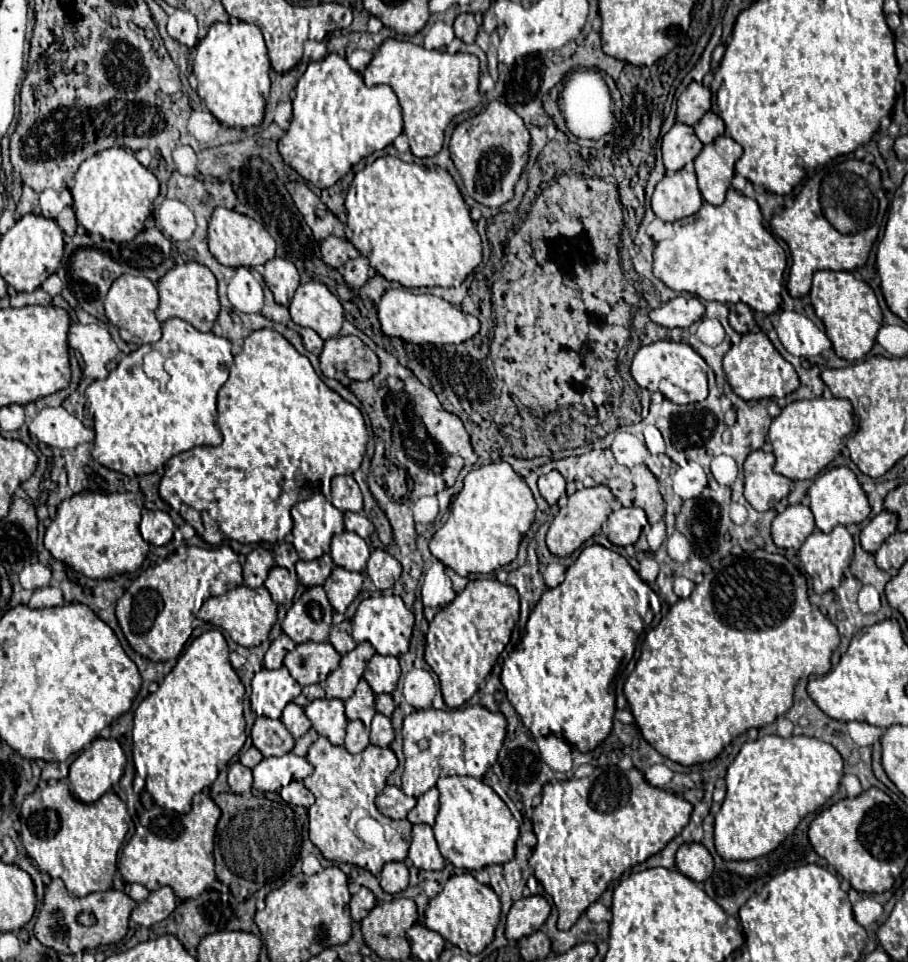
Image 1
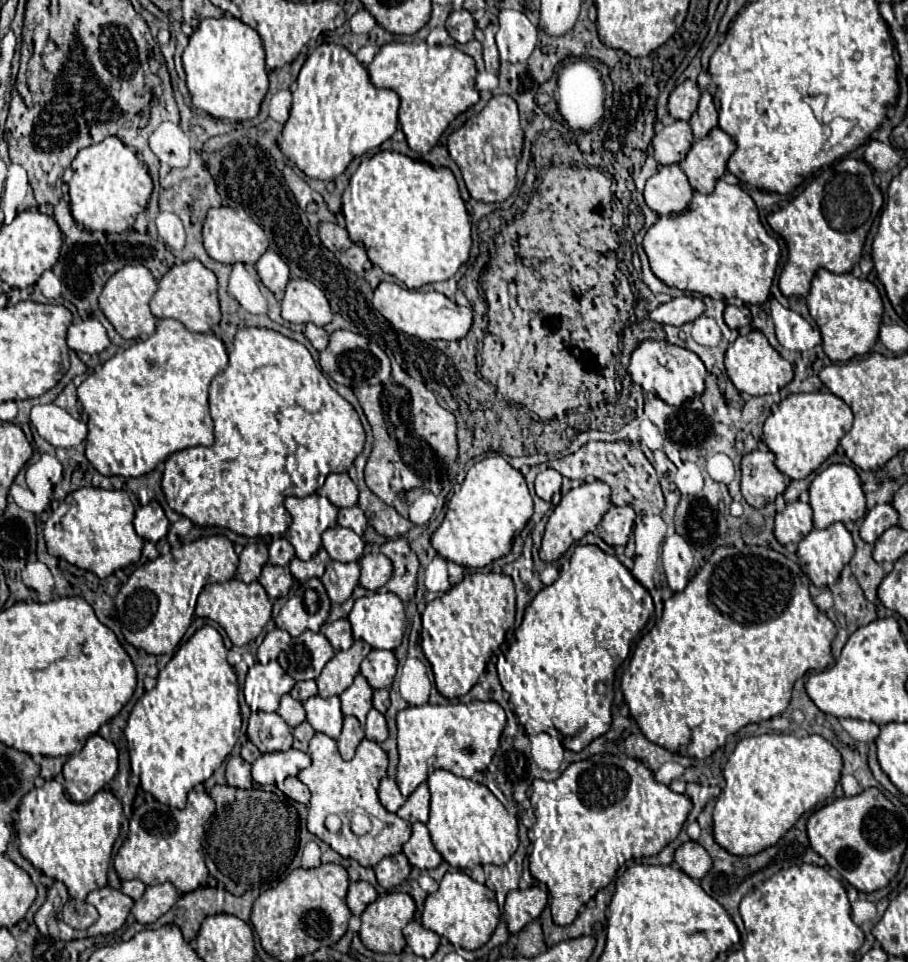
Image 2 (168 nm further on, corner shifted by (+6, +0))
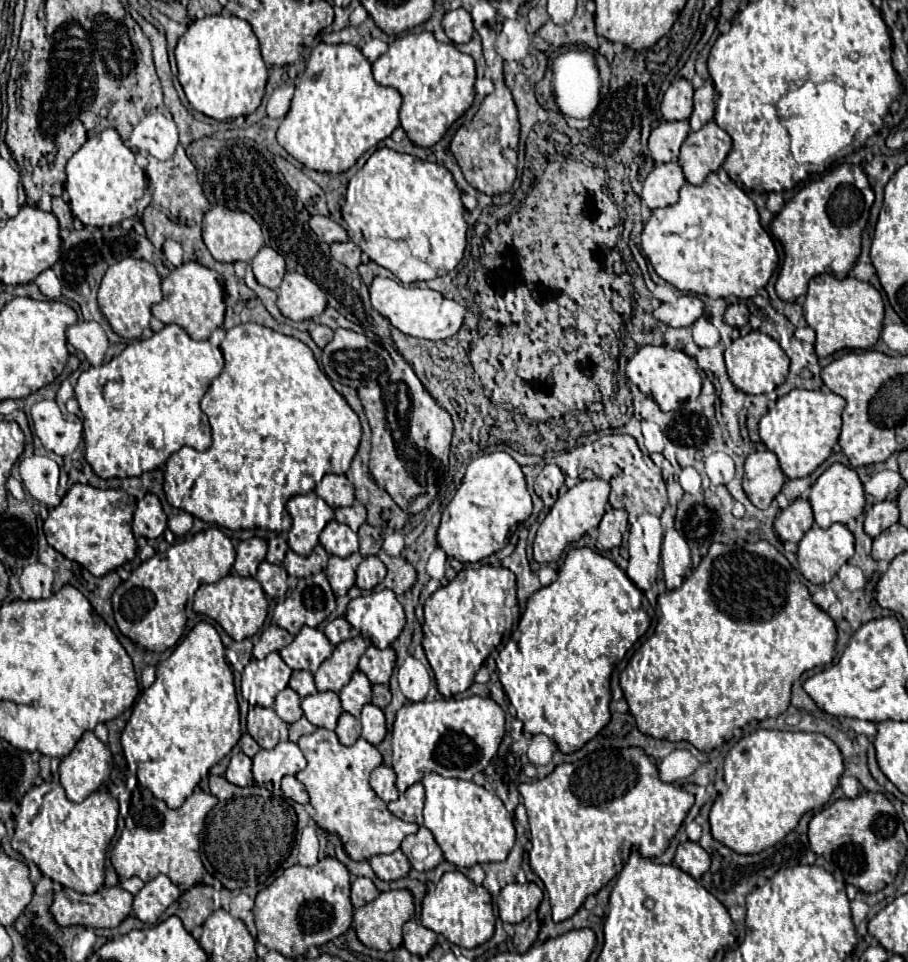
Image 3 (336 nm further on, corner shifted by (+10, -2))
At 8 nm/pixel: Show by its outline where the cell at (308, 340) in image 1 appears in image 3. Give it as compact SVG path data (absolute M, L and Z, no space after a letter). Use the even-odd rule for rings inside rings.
M315 326L309 334L311 334L313 342L315 342L319 348L323 348L323 346L333 338L333 330L327 328L327 326Z

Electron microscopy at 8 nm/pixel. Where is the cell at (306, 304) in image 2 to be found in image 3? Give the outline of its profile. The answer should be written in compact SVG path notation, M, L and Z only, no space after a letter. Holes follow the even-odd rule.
M297 272L285 274L277 294L277 308L285 318L293 322L311 320L321 316L325 306L325 292L315 282Z

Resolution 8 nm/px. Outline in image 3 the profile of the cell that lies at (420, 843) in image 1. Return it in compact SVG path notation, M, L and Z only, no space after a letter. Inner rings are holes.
M419 826L419 830L415 834L407 836L401 842L401 850L409 858L411 866L419 872L431 870L443 860L441 848L437 846L433 834L425 826Z

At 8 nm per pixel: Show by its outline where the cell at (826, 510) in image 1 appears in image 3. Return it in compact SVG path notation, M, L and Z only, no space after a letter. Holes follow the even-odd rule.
M833 464L811 486L809 502L813 506L815 524L819 528L829 528L835 522L847 524L851 518L857 518L857 516L863 514L863 506L865 506L863 484L861 484L861 480L859 480L859 476L857 476L857 472L853 468L843 466L843 464Z

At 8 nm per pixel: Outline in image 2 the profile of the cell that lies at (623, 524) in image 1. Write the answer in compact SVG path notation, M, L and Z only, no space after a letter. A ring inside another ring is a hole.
M611 506L597 527L598 535L609 546L625 546L633 530L635 512L631 506Z

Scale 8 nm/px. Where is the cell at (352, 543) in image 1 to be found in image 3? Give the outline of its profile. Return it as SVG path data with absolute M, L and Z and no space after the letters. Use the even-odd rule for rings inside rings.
M331 520L325 530L321 532L321 538L319 538L321 546L333 554L333 556L339 556L339 558L347 558L351 554L355 554L359 550L359 542L357 542L357 534L345 526L345 524L339 524L335 520Z

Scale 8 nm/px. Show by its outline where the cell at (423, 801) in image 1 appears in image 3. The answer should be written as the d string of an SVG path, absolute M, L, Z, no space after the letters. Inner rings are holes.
M417 782L407 788L405 794L399 796L399 800L389 804L389 812L403 822L413 822L413 824L423 824L423 784Z

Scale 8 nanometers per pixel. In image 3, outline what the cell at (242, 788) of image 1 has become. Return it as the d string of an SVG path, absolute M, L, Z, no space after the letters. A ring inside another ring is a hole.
M243 752L231 756L231 764L225 772L225 778L235 786L247 786L251 780L251 758Z

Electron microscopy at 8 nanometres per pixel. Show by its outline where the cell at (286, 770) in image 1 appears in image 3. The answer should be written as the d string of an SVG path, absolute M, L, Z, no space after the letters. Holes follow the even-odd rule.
M279 742L273 750L259 750L253 758L253 778L257 784L279 784L283 776L297 774L307 766L307 760L297 744Z

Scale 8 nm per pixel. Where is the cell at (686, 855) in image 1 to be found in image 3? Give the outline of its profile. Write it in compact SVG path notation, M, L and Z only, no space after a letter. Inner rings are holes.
M687 840L685 844L679 844L677 852L675 852L675 860L673 860L677 866L681 866L681 870L685 870L689 876L693 878L701 878L709 866L711 866L711 858L709 854L697 844L697 842L691 842Z

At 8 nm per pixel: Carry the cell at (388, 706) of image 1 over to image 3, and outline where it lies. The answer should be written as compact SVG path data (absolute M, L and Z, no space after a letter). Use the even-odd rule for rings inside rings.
M377 684L377 686L373 686L373 704L379 706L379 708L385 708L389 702L391 702L389 686L385 686L385 684Z

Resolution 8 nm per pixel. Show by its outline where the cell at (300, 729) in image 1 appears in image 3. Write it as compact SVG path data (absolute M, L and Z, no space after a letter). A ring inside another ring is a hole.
M285 688L277 694L273 710L277 712L277 716L285 722L285 724L293 724L303 716L301 710L301 698L297 692L293 692L291 688Z

